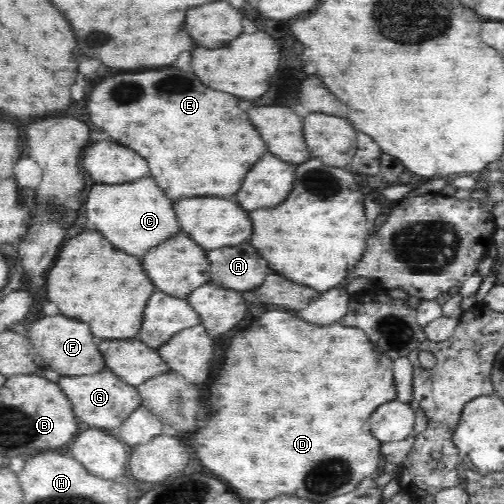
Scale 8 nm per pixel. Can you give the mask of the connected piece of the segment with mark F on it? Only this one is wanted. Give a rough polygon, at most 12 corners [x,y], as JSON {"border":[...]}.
{"border":[[44,316],[28,326],[39,360],[61,375],[106,370],[84,322]]}

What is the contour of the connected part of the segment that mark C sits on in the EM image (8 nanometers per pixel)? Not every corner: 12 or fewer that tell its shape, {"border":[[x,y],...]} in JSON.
{"border":[[152,178],[90,186],[84,218],[142,256],[178,232]]}

